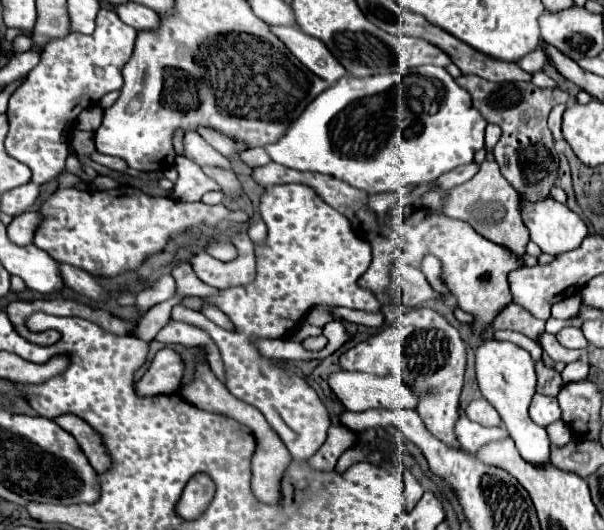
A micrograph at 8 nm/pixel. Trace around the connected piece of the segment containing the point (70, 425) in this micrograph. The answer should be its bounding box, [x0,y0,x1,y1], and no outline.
[56,414,110,472]

